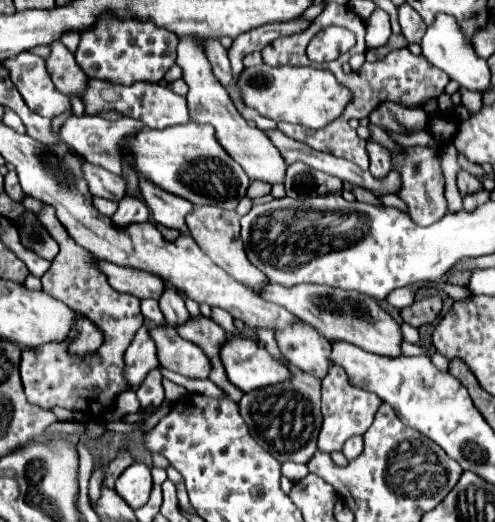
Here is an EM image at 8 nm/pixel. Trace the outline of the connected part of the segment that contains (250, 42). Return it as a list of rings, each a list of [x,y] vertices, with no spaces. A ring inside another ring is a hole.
[[[297,18],[293,22],[265,24],[265,26],[253,28],[251,32],[245,32],[245,34],[237,36],[235,42],[233,42],[233,46],[229,48],[229,60],[231,60],[233,76],[237,76],[243,70],[243,58],[245,58],[245,54],[249,54],[249,52],[261,52],[261,48],[265,48],[273,40],[283,38],[283,36],[291,36],[295,32],[303,32],[303,30],[309,28],[309,24],[311,24],[311,20]]]

